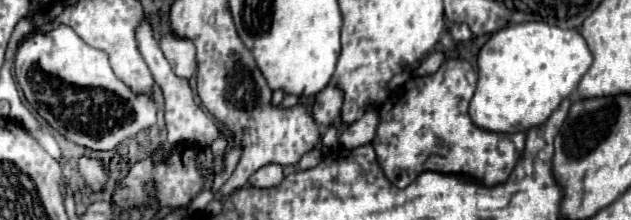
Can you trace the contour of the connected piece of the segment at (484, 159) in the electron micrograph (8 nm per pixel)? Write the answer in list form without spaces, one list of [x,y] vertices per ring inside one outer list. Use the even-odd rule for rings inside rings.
[[[448,58],[436,74],[410,78],[396,88],[378,114],[380,124],[372,146],[378,156],[378,164],[386,178],[398,186],[408,186],[422,172],[458,174],[472,178],[484,186],[504,184],[510,178],[516,162],[522,158],[526,146],[526,134],[496,134],[480,130],[468,116],[468,106],[476,88],[478,74],[470,62],[460,58]]]

